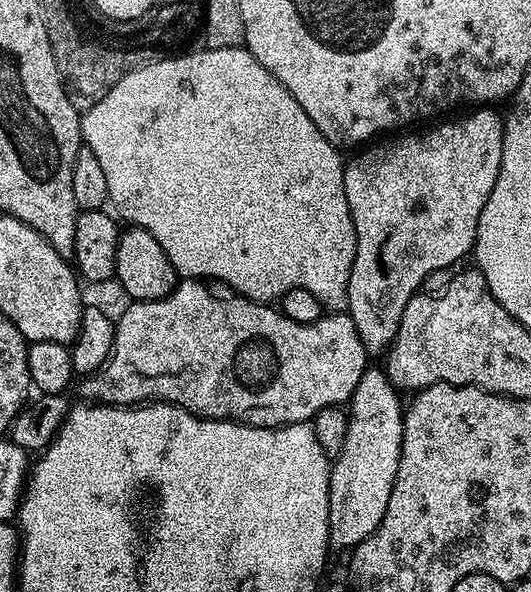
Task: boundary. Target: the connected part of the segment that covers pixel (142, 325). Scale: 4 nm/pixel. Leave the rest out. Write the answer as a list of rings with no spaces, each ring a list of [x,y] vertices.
[[[199,278],[181,279],[174,291],[161,300],[137,300],[127,306],[129,308],[121,314],[120,320],[118,316],[115,321],[116,337],[107,362],[99,372],[85,379],[88,381],[80,388],[81,394],[88,399],[85,401],[95,401],[100,406],[139,406],[149,402],[163,402],[176,404],[187,412],[203,416],[205,420],[232,420],[235,424],[249,424],[252,428],[280,428],[283,424],[302,424],[311,421],[312,417],[318,414],[318,410],[323,408],[347,405],[359,380],[370,367],[369,352],[364,349],[358,330],[348,317],[347,311],[321,315],[319,320],[309,324],[294,322],[267,303],[247,300],[227,284],[205,282]]]

